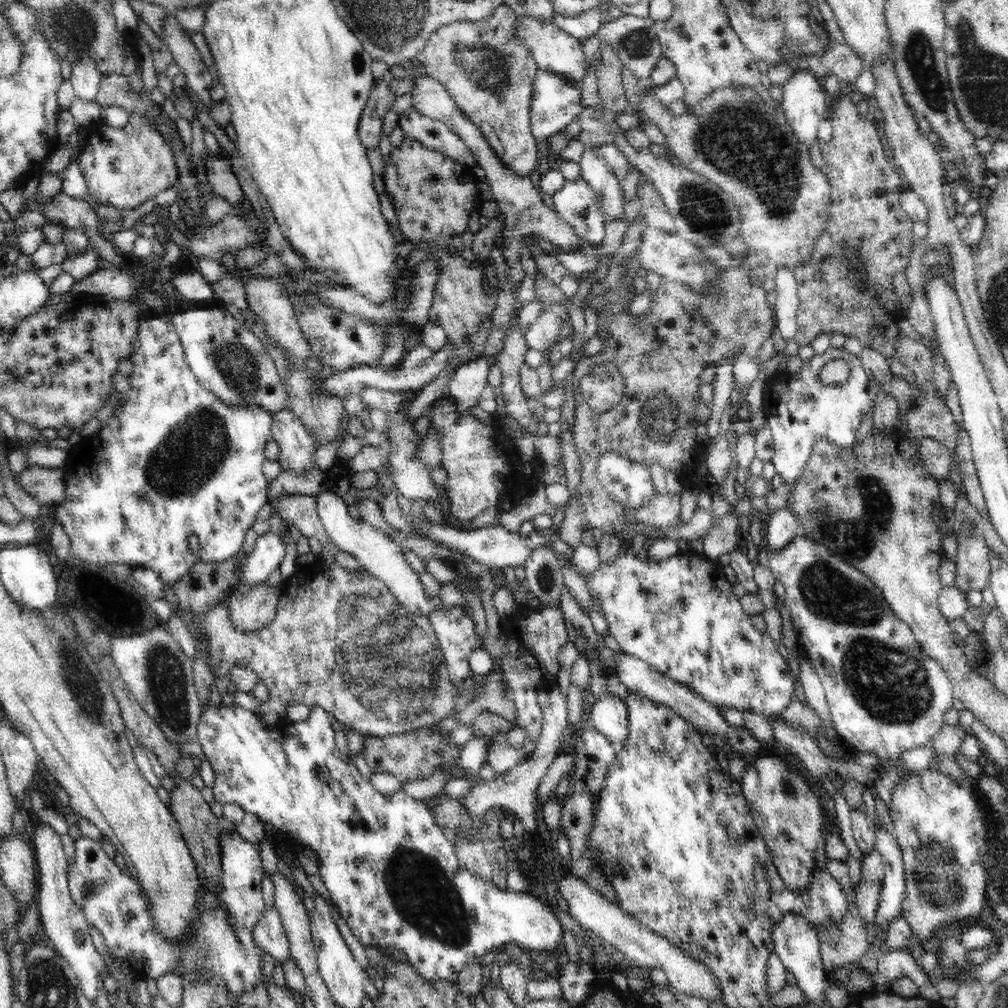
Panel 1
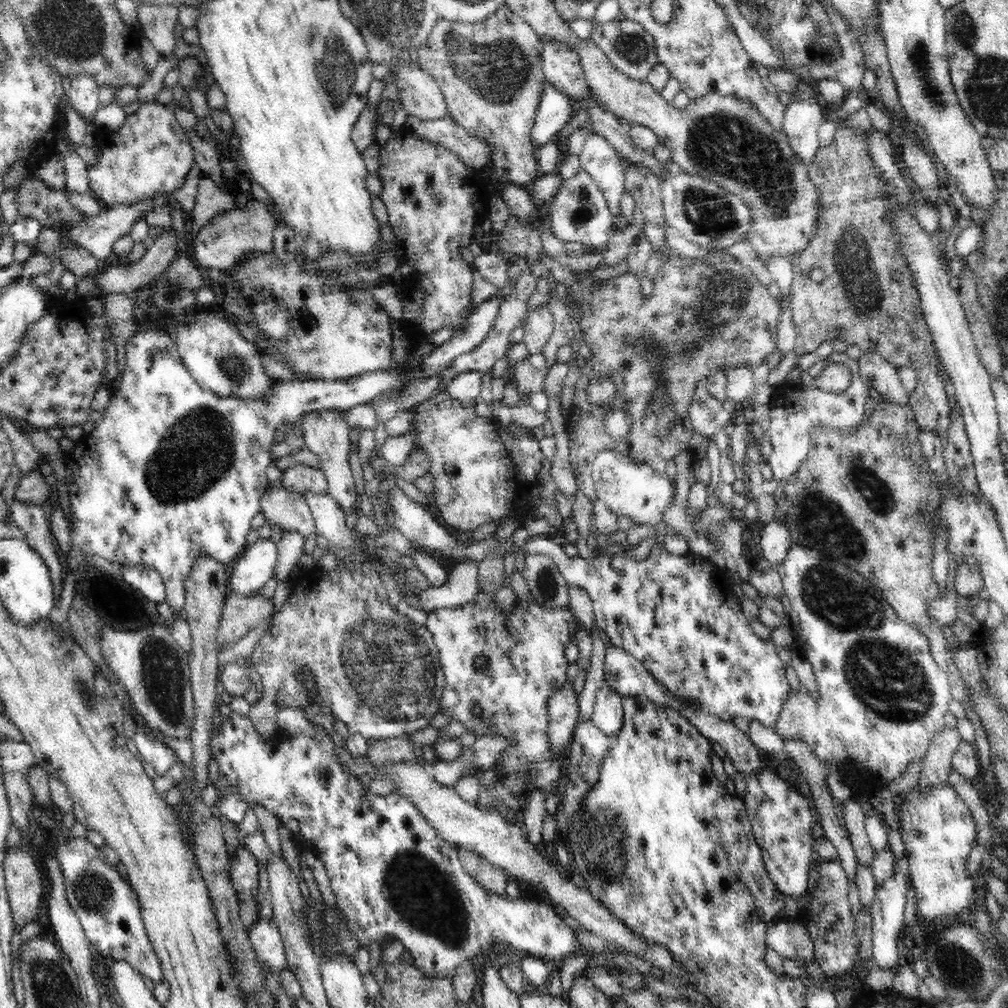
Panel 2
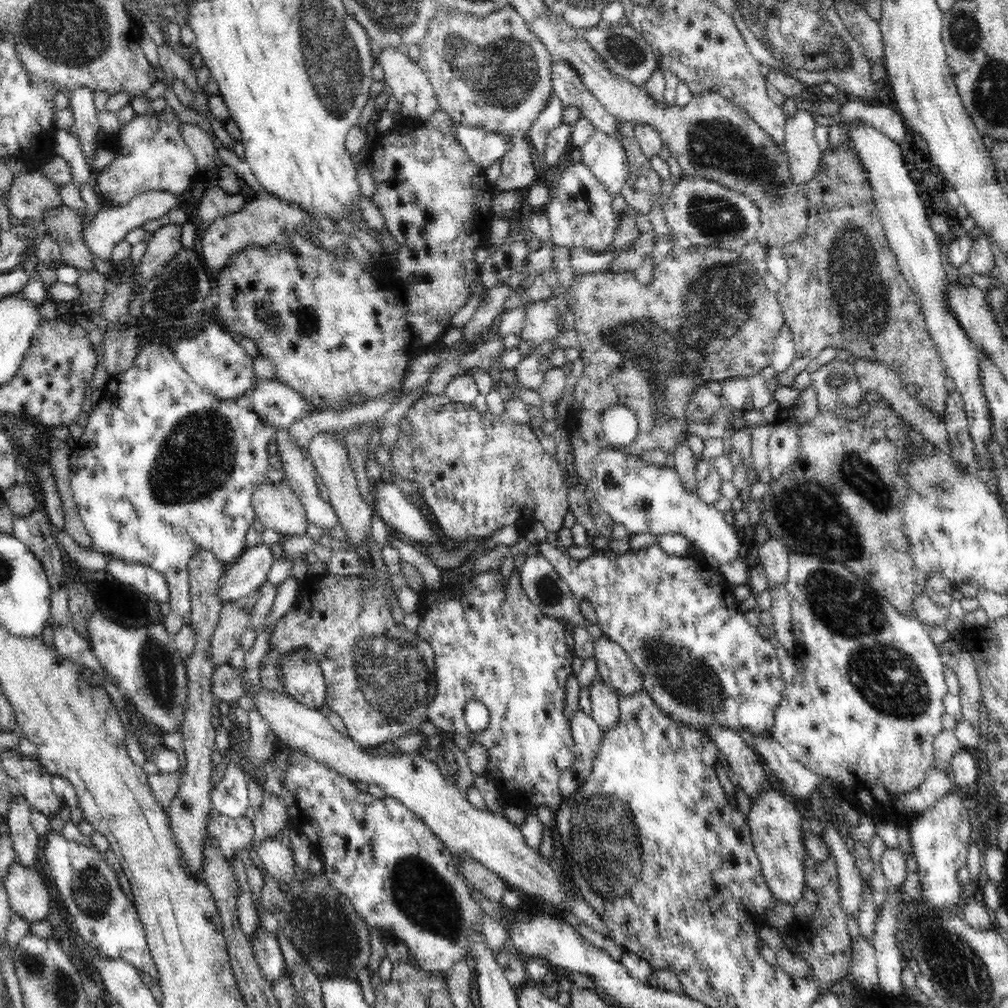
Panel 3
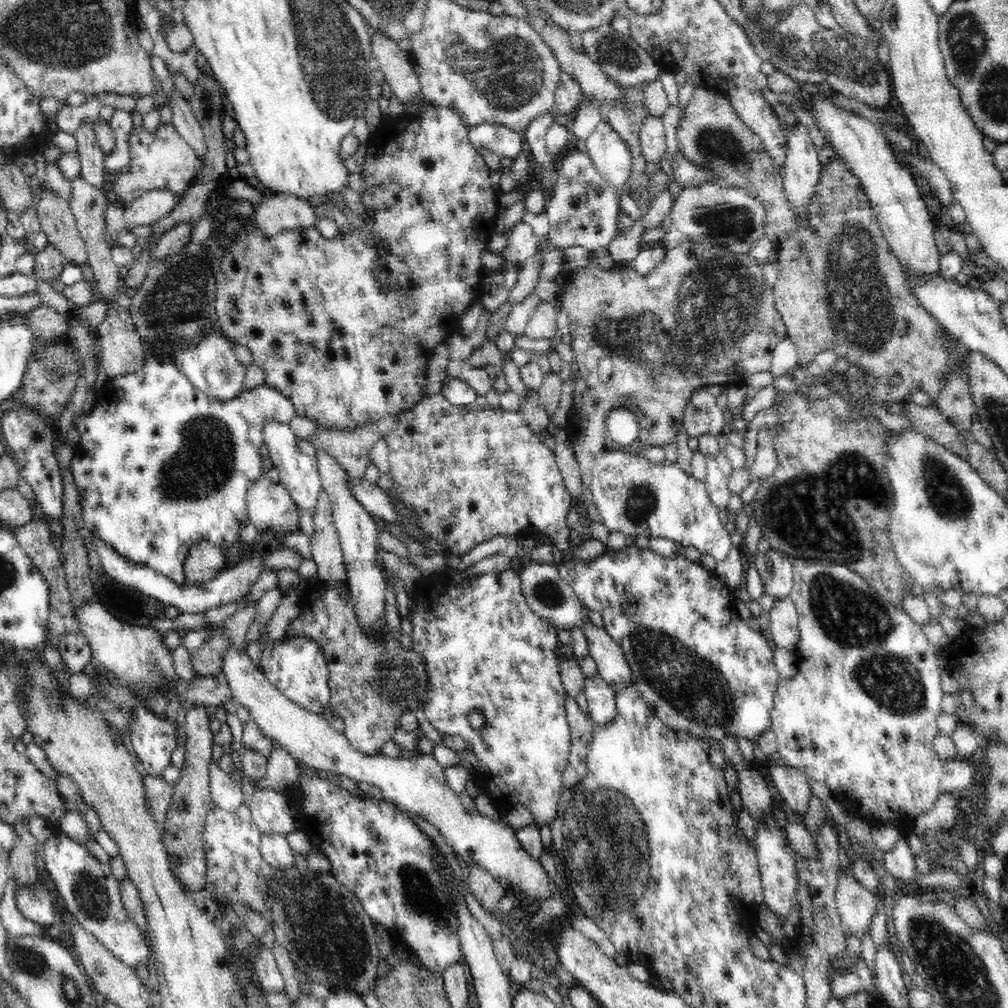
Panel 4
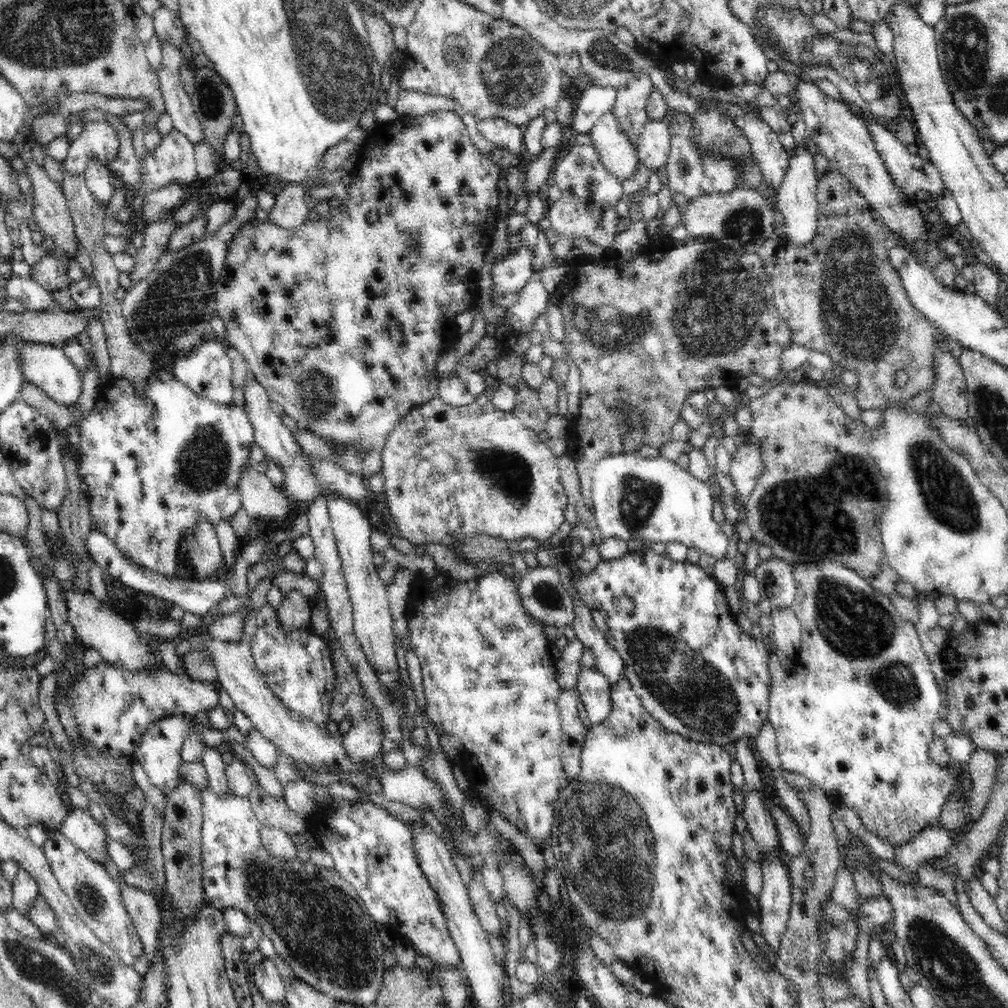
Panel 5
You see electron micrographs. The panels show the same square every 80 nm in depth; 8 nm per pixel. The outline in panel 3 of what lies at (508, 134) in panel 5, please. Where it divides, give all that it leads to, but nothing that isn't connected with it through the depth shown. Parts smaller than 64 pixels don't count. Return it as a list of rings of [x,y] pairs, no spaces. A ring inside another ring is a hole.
[[[456,124],[454,133],[471,160],[484,168],[496,162],[511,147],[509,136],[487,132],[485,128]]]

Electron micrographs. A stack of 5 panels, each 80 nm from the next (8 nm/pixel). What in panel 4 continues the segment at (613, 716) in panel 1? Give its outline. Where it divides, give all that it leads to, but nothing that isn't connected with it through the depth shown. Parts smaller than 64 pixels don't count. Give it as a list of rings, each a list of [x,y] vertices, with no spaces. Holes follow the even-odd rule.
[[[600,674],[584,677],[582,687],[587,697],[589,720],[597,727],[604,726],[616,714],[616,692]]]

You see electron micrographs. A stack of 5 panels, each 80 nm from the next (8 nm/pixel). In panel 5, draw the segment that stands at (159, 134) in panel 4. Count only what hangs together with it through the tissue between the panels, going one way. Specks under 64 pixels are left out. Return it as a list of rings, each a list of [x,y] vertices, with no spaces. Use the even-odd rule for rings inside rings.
[[[172,129],[161,137],[160,144],[153,151],[146,151],[143,163],[138,163],[140,180],[148,190],[154,191],[176,182],[178,185],[195,184],[198,179],[195,146],[180,131]]]

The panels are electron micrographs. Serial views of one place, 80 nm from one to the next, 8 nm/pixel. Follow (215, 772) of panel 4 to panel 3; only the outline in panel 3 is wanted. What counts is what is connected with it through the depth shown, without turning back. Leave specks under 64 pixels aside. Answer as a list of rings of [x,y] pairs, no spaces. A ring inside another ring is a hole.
[[[232,766],[234,774],[226,774],[214,790],[211,790],[211,802],[213,808],[232,818],[240,818],[246,814],[250,804],[247,779],[244,772]]]

